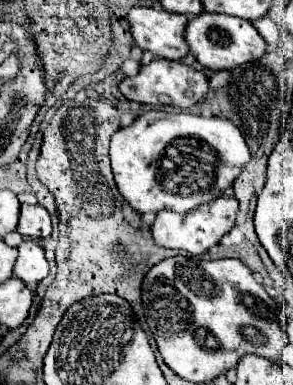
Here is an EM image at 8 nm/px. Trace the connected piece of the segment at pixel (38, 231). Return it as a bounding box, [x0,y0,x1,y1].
[16,205,52,237]

